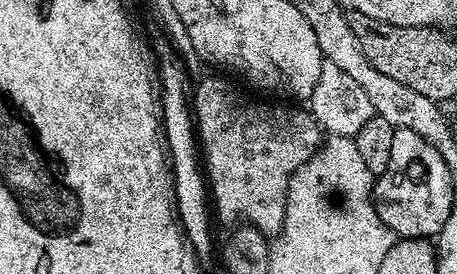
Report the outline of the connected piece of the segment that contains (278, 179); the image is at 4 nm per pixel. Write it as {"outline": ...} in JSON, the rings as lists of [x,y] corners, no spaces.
{"outline":[[[205,76],[199,82],[201,85],[194,89],[194,128],[202,150],[202,165],[206,170],[206,184],[214,202],[215,216],[217,213],[224,221],[249,221],[253,230],[264,235],[279,234],[284,225],[288,179],[320,148],[322,130],[307,108],[292,103],[271,105],[268,101],[255,101],[243,93],[243,88],[235,89],[231,80],[220,77]]]}

